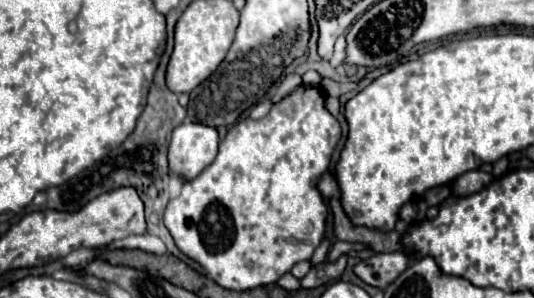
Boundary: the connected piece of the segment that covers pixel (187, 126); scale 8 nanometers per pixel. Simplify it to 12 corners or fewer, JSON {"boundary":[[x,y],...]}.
{"boundary":[[174,128],[170,172],[198,176],[218,154],[218,130]]}

